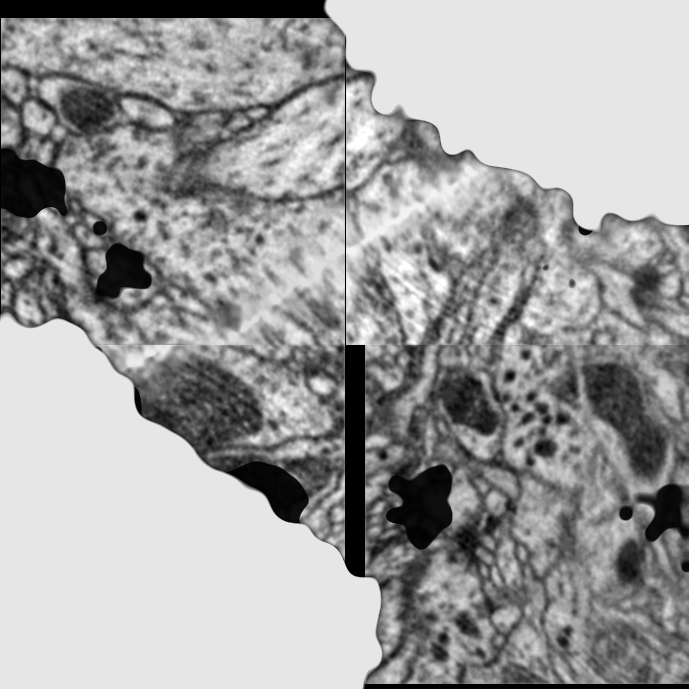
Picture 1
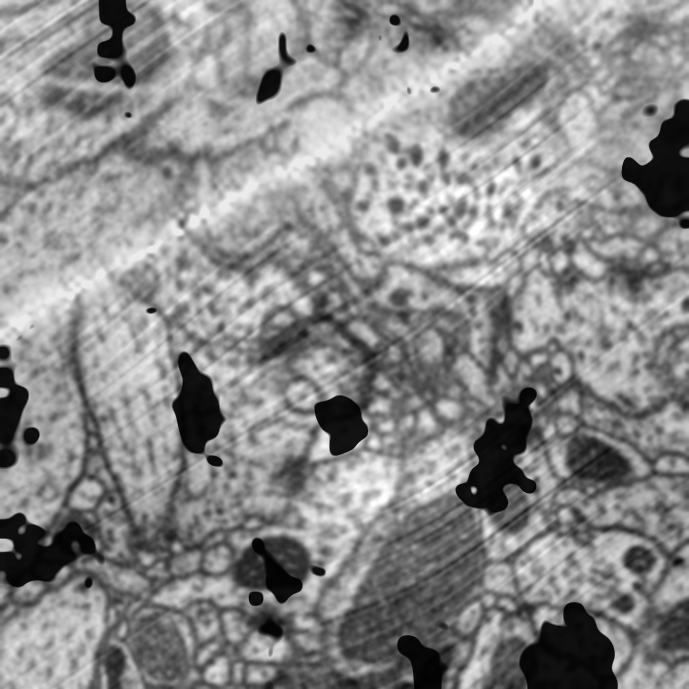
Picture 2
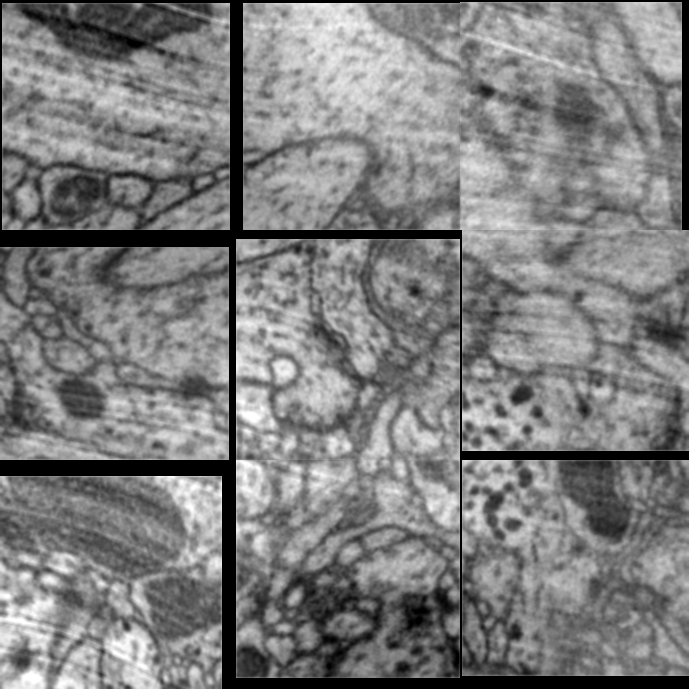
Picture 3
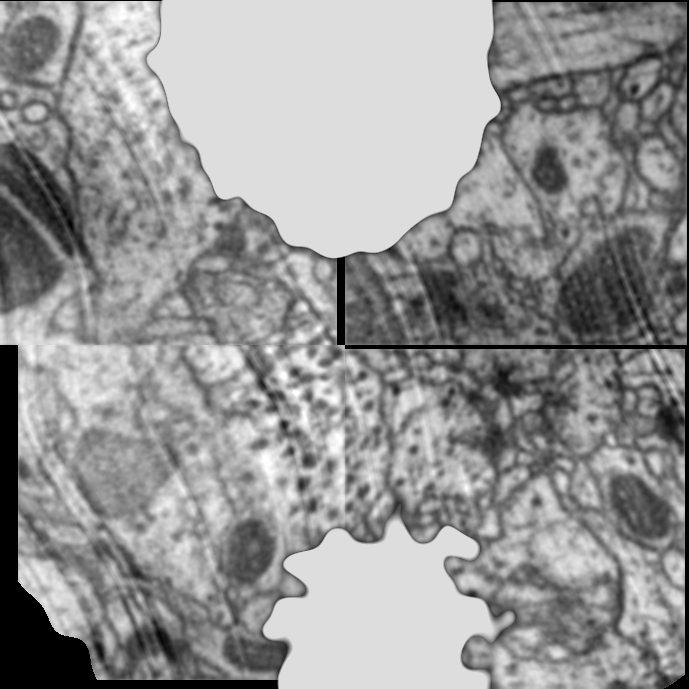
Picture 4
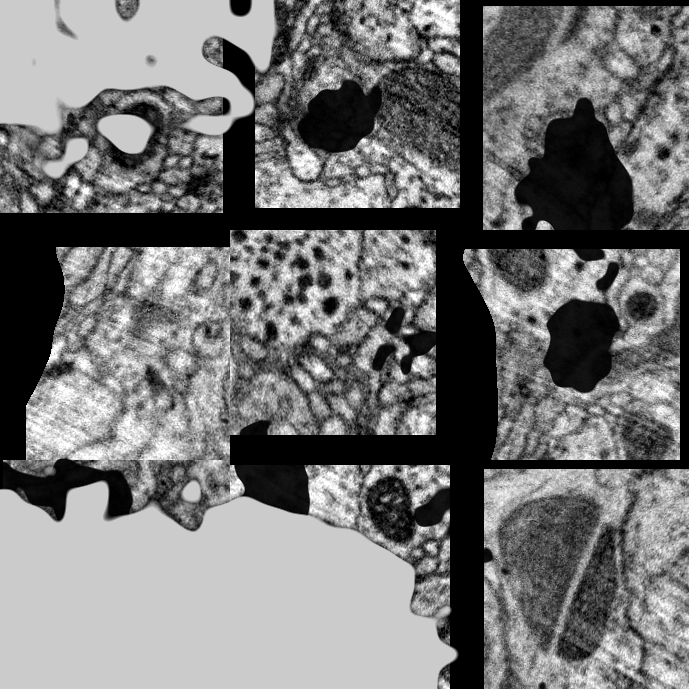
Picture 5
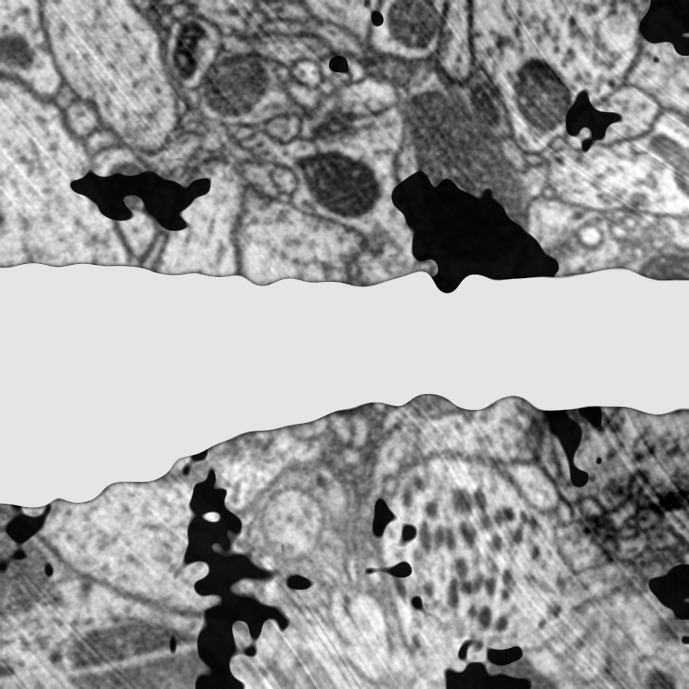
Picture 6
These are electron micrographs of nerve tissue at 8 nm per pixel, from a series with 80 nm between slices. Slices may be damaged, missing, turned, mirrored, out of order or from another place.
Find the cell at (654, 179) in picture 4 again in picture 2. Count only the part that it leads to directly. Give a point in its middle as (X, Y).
(270, 646)

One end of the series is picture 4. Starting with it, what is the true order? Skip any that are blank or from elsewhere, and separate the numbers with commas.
4, 5, 6, 2, 3, 1

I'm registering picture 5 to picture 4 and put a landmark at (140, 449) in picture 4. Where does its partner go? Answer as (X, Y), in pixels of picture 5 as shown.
(173, 338)

